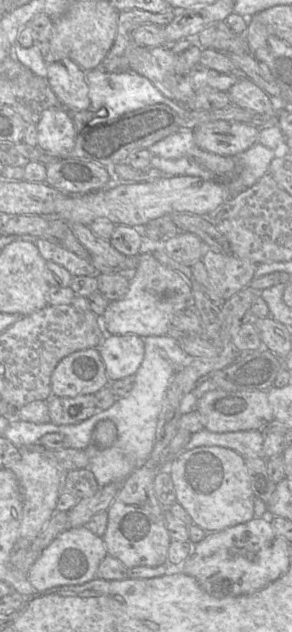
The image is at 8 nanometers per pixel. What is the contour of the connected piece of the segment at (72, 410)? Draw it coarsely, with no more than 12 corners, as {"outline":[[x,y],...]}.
{"outline":[[94,394],[51,396],[50,422],[73,425],[98,410]]}

